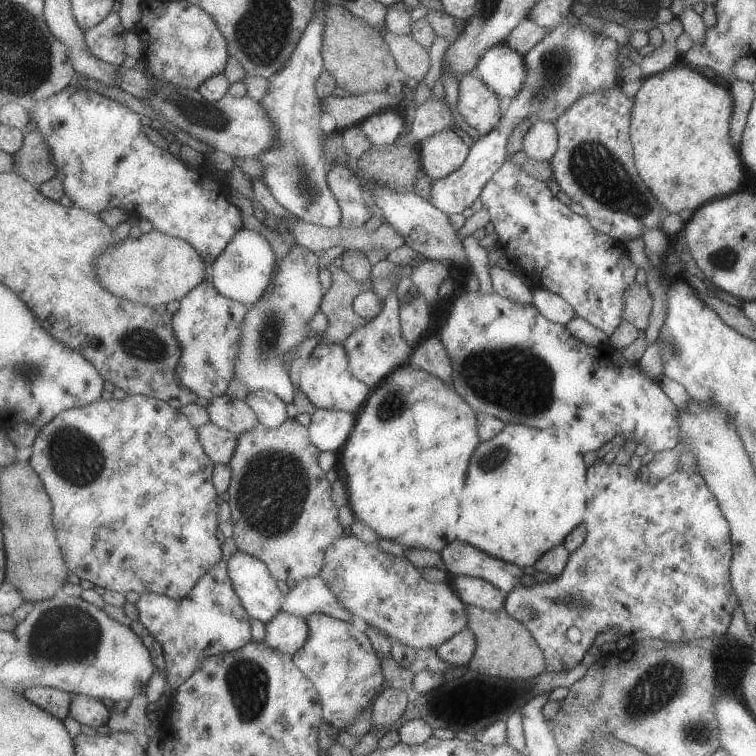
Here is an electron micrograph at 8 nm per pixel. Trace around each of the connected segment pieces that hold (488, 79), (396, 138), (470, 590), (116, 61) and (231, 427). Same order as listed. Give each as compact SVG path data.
M505 42L487 49L475 70L485 86L506 101L524 88L526 72L524 57Z
M387 109L365 119L362 126L374 145L389 146L402 141L401 134L405 130L403 119L403 111Z
M459 575L455 576L454 584L468 605L485 610L499 610L504 604L505 594L482 578Z
M112 12L101 24L85 30L85 44L89 50L107 64L120 65L125 62L125 32L123 20L118 12Z
M227 394L214 398L207 406L213 423L233 434L245 434L260 424L257 413L249 403Z

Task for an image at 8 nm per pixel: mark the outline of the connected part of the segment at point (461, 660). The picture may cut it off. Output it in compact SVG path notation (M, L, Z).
M470 626L436 649L439 658L450 664L451 667L469 666L475 650L476 637Z

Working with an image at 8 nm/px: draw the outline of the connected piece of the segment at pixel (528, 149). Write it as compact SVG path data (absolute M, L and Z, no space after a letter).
M535 122L522 138L526 156L536 161L547 162L557 150L558 136L552 122Z

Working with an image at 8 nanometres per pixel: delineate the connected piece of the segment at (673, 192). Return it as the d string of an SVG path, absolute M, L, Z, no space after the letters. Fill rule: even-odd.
M680 62L667 70L642 78L641 86L633 96L629 124L634 165L643 184L667 212L679 214L681 210L694 211L706 201L731 194L743 186L745 169L729 138L732 112L733 98L728 88Z

